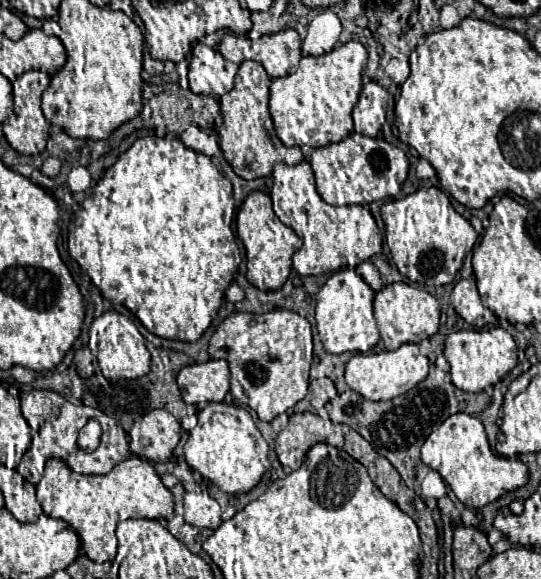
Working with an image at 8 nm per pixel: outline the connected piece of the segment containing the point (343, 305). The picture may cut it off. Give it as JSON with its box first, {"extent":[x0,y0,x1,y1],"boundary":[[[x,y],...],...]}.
{"extent":[316,269,380,353],"boundary":[[[354,269],[336,271],[322,285],[316,303],[316,327],[320,341],[328,353],[346,353],[346,351],[366,353],[376,347],[380,335],[372,315],[372,301],[374,291]]]}

